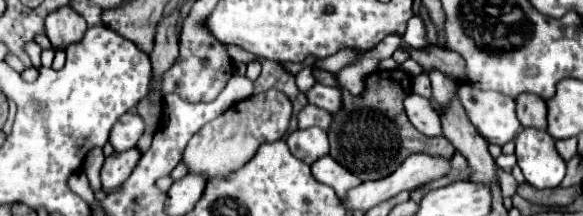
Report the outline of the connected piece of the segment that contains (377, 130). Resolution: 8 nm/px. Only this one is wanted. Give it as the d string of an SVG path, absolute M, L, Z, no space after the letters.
M400 69L378 71L366 79L366 93L360 97L344 91L344 107L334 113L330 127L330 157L344 165L348 171L360 175L362 181L382 179L400 167L400 163L412 153L428 153L450 159L454 155L448 139L430 139L420 135L404 113L402 101L412 93L412 75Z

